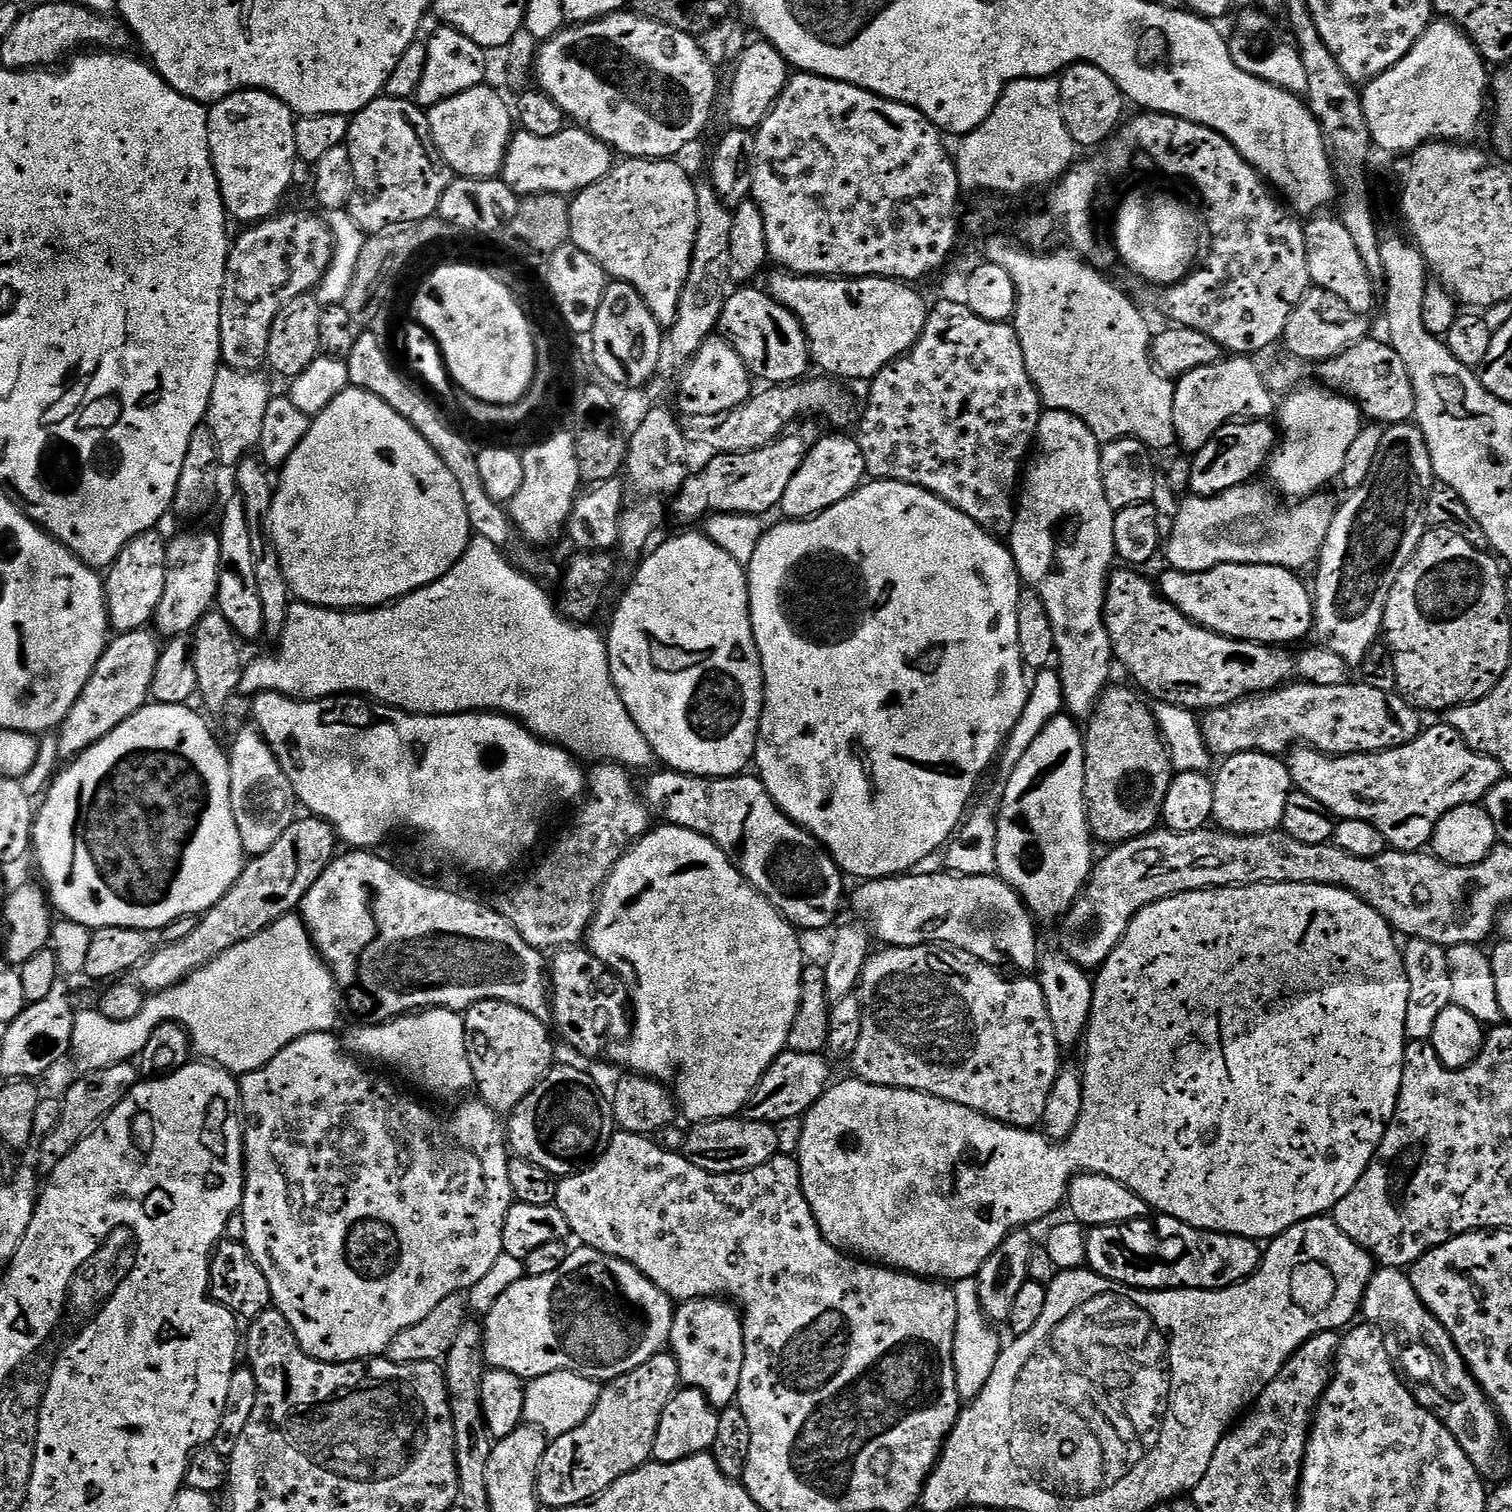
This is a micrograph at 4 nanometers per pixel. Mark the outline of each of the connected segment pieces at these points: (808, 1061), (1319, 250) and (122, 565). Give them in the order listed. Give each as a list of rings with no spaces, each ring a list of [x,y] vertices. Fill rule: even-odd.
[[[787,1050],[781,1052],[778,1058],[774,1058],[758,1086],[754,1086],[754,1090],[746,1098],[742,1109],[743,1119],[776,1122],[781,1117],[788,1116],[790,1110],[798,1110],[794,1108],[807,1109],[809,1105],[819,1100],[829,1087],[828,1067],[829,1061],[818,1052],[810,1054]]]
[[[1317,215],[1304,224],[1308,269],[1313,285],[1342,298],[1342,302],[1346,302],[1350,310],[1361,314],[1371,313],[1376,296],[1372,293],[1372,276],[1368,273],[1362,248],[1354,244],[1354,239],[1350,238],[1349,231],[1339,218],[1324,215]]]
[[[153,530],[138,534],[119,549],[120,557],[112,569],[106,572],[106,599],[108,622],[117,633],[147,629],[153,623],[158,602],[162,602],[162,590],[166,586],[168,569],[168,545],[165,537]]]

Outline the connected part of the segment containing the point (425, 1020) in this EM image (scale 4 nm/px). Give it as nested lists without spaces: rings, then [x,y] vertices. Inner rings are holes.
[[[429,1008],[415,1014],[397,1016],[387,1022],[372,1022],[367,1026],[369,1028],[354,1029],[346,1039],[347,1047],[353,1053],[361,1052],[356,1054],[397,1068],[402,1075],[409,1076],[418,1087],[428,1092],[464,1092],[473,1087],[468,1057],[469,1033],[464,1030],[461,1013],[450,1008]]]

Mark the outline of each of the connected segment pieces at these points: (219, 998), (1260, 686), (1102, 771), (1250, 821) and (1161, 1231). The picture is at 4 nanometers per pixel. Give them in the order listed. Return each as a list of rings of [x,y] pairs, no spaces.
[[[299,915],[275,920],[263,932],[234,945],[171,989],[176,999],[175,1023],[183,1024],[197,1057],[218,1064],[227,1072],[253,1072],[270,1062],[290,1042],[315,1032],[332,1032],[336,1024],[338,989],[327,964],[318,955]]]
[[[1122,568],[1115,569],[1107,579],[1104,599],[1104,625],[1111,640],[1115,659],[1130,672],[1135,682],[1156,697],[1159,703],[1166,702],[1193,712],[1224,708],[1248,695],[1275,691],[1292,681],[1320,685],[1344,685],[1349,683],[1350,666],[1334,652],[1319,646],[1312,647],[1298,656],[1282,646],[1264,645],[1251,640],[1236,640],[1230,636],[1218,635],[1208,628],[1189,620],[1159,591],[1138,573]]]
[[[1112,686],[1112,696],[1108,700],[1103,700],[1104,704],[1097,700],[1096,707],[1100,709],[1100,716],[1091,713],[1091,717],[1096,719],[1096,724],[1087,721],[1086,728],[1092,731],[1092,740],[1083,737],[1084,744],[1084,800],[1092,800],[1092,816],[1087,820],[1088,827],[1096,824],[1096,829],[1091,833],[1094,836],[1097,832],[1100,834],[1095,838],[1097,841],[1102,836],[1108,836],[1105,845],[1119,846],[1126,840],[1132,840],[1135,836],[1145,836],[1153,831],[1161,823],[1162,813],[1164,811],[1164,799],[1172,785],[1174,769],[1172,757],[1164,760],[1164,756],[1169,753],[1166,748],[1160,752],[1160,746],[1165,743],[1161,736],[1160,729],[1157,728],[1155,717],[1148,720],[1153,714],[1150,707],[1146,712],[1144,709],[1148,706],[1143,704],[1144,700],[1136,704],[1138,696],[1134,700],[1135,691],[1131,696],[1128,694],[1133,689],[1128,686]]]
[[[1239,752],[1240,760],[1233,756],[1227,757],[1220,768],[1220,773],[1214,776],[1214,810],[1212,815],[1215,823],[1223,831],[1234,832],[1238,836],[1256,836],[1260,832],[1273,832],[1282,825],[1282,814],[1286,810],[1286,798],[1294,790],[1289,765],[1279,755],[1272,754],[1269,760],[1264,760],[1267,752]]]
[[[1157,1215],[1156,1220],[1152,1219],[1135,1220],[1129,1224],[1107,1224],[1105,1228],[1091,1229],[1085,1239],[1087,1267],[1116,1284],[1127,1284],[1129,1288],[1167,1290],[1229,1288],[1231,1284],[1238,1284],[1248,1279],[1260,1266],[1262,1248],[1257,1241],[1248,1240],[1245,1236],[1231,1236],[1225,1232],[1207,1232],[1173,1216]]]

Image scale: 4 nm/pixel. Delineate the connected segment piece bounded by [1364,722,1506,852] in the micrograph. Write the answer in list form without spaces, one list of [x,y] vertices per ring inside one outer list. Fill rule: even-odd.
[[[1436,722],[1432,724],[1436,732],[1431,732],[1428,727],[1421,731],[1421,736],[1414,737],[1410,744],[1398,746],[1400,752],[1393,748],[1385,749],[1388,756],[1382,756],[1379,752],[1372,751],[1372,760],[1364,764],[1364,768],[1372,768],[1372,780],[1368,780],[1368,788],[1364,788],[1364,796],[1368,796],[1368,808],[1364,808],[1364,820],[1373,824],[1384,835],[1385,841],[1398,852],[1421,851],[1431,841],[1436,824],[1447,814],[1463,804],[1474,804],[1483,801],[1488,791],[1502,779],[1506,773],[1504,767],[1494,758],[1484,756],[1476,752],[1467,744],[1458,730],[1452,729],[1449,724]]]

